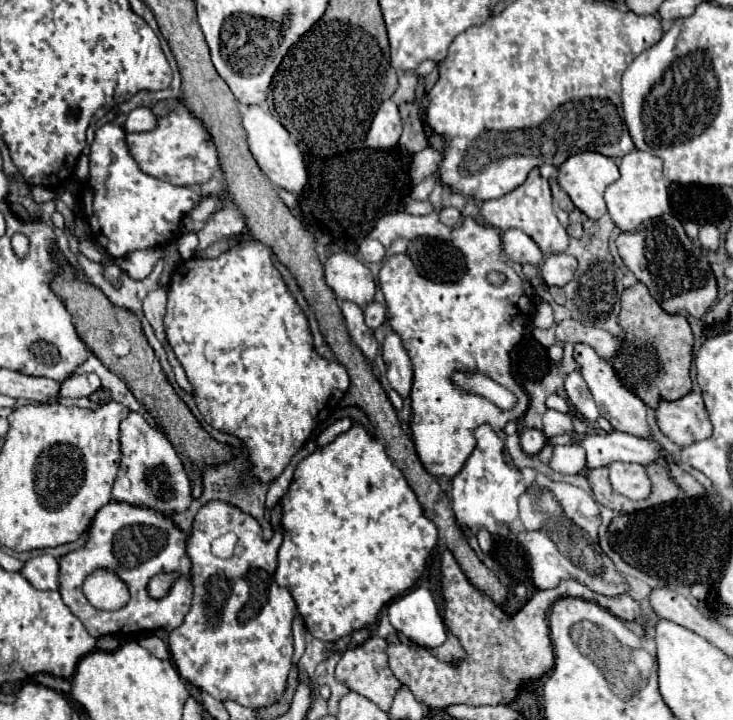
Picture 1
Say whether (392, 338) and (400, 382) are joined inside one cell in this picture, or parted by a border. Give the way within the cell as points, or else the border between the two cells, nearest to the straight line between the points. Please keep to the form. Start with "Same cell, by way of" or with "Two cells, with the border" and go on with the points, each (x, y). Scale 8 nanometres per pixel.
Same cell, by way of (405, 381)

